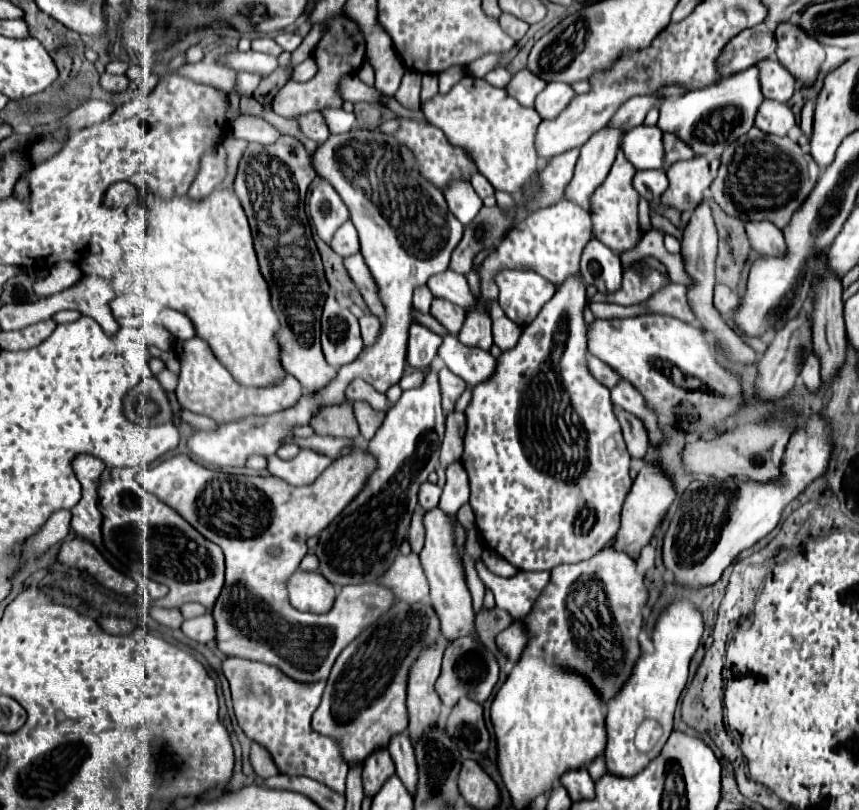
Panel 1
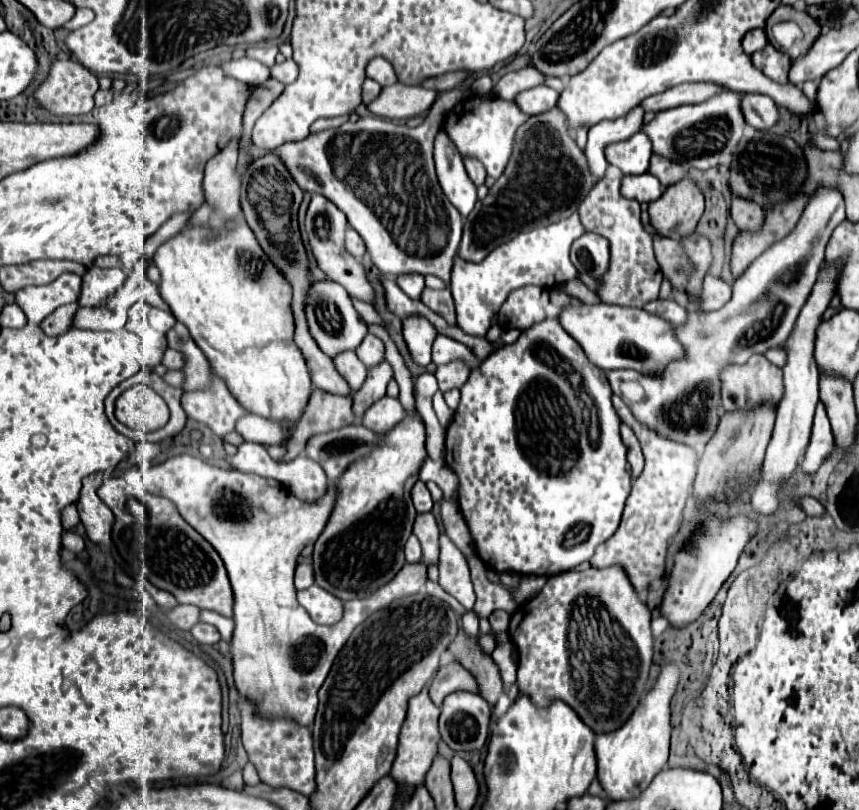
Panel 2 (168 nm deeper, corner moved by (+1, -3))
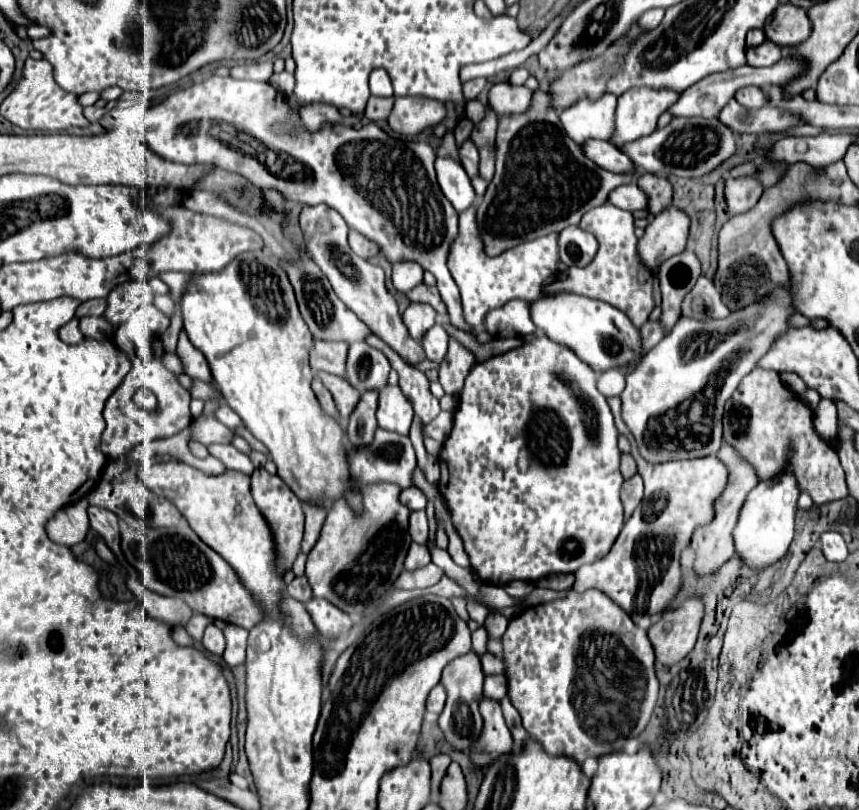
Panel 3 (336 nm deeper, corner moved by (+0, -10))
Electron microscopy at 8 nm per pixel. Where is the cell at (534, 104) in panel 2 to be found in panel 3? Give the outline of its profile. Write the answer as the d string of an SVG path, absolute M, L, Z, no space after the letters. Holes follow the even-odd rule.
M495 83L489 89L489 107L497 115L511 115L511 113L523 113L531 103L533 91L527 87L517 87L511 83Z

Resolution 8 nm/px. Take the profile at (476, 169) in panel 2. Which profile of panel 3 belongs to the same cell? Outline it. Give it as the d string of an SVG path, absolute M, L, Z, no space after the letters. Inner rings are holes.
M471 139L463 141L463 145L459 147L459 157L461 157L461 165L465 167L467 175L475 177L479 173L479 153Z

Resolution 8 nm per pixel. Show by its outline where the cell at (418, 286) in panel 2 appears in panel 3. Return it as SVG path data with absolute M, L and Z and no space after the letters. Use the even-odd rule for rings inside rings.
M403 261L403 263L393 265L393 285L397 287L397 291L405 293L413 289L415 285L419 285L419 281L423 281L423 269L415 265L413 261L409 263Z

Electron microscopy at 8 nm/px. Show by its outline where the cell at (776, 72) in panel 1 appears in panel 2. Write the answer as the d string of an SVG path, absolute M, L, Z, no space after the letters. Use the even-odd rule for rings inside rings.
M766 46L764 50L760 50L758 54L752 56L754 68L758 68L762 74L766 74L770 80L778 82L778 84L788 84L788 70L790 70L790 58L786 58L786 54L782 54L780 50L776 50L774 46Z

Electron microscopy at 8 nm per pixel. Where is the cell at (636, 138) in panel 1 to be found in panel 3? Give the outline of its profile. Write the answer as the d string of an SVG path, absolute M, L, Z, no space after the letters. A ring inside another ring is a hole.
M587 139L585 143L579 145L583 149L583 155L587 159L591 159L593 163L597 163L599 167L613 171L613 173L635 173L635 165L631 163L631 159L623 153L619 153L619 149L615 145L611 145L609 141L599 141L599 139Z

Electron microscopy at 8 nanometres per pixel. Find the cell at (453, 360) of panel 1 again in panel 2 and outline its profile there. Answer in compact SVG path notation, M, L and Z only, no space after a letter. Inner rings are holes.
M440 336L434 340L434 346L432 346L432 362L436 366L440 364L448 364L448 362L464 362L470 370L476 370L480 366L480 358L468 348L464 346L462 342L456 342L452 338L446 338L446 336Z

